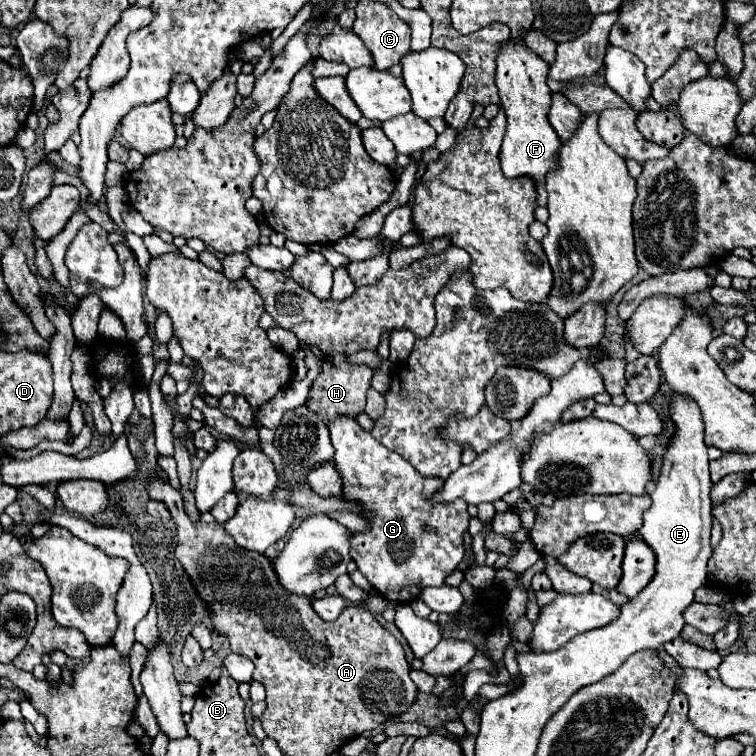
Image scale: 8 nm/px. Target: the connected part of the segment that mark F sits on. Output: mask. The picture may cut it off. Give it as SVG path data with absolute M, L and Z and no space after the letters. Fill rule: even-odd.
M510 39L502 45L498 55L496 85L500 89L500 103L508 117L506 135L500 149L500 165L508 179L512 177L530 177L538 185L538 205L546 205L546 175L558 169L558 151L562 141L548 123L548 111L552 105L552 93L546 85L550 65L542 61L536 53L524 47L524 41L516 43Z

